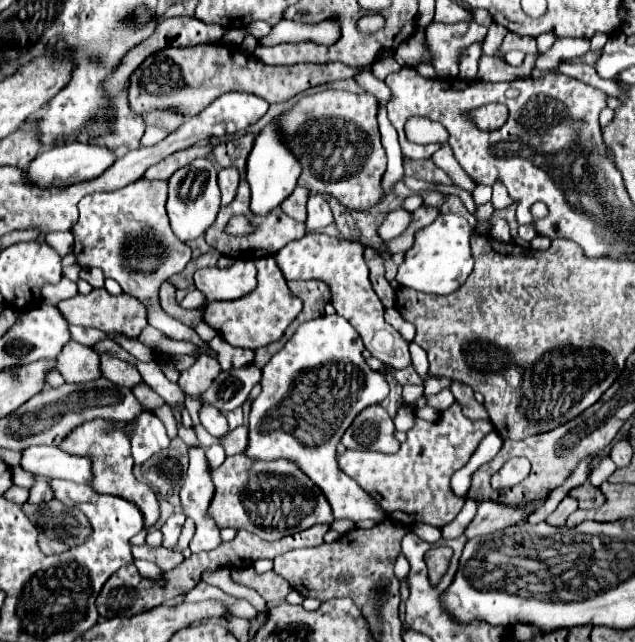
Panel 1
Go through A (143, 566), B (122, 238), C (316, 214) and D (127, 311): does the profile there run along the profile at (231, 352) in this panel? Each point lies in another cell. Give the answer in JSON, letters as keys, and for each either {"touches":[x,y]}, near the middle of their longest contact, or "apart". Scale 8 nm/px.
{"A":"apart","B":{"touches":[212,350]},"C":"apart","D":"apart"}

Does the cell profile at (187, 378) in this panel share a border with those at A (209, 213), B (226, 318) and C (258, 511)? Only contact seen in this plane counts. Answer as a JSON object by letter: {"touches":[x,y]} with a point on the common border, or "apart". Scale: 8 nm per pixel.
{"A":"apart","B":"apart","C":"apart"}

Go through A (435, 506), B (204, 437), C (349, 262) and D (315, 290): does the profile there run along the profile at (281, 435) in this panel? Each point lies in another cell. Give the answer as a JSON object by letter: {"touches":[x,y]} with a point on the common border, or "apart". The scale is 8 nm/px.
{"A":{"touches":[360,486]},"B":"apart","C":{"touches":[353,328]},"D":{"touches":[304,322]}}

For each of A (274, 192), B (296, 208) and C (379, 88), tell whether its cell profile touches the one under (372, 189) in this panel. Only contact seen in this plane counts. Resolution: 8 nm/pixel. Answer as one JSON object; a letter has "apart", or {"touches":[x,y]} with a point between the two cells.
{"A":{"touches":[289,150]},"B":{"touches":[304,187]},"C":{"touches":[373,96]}}

